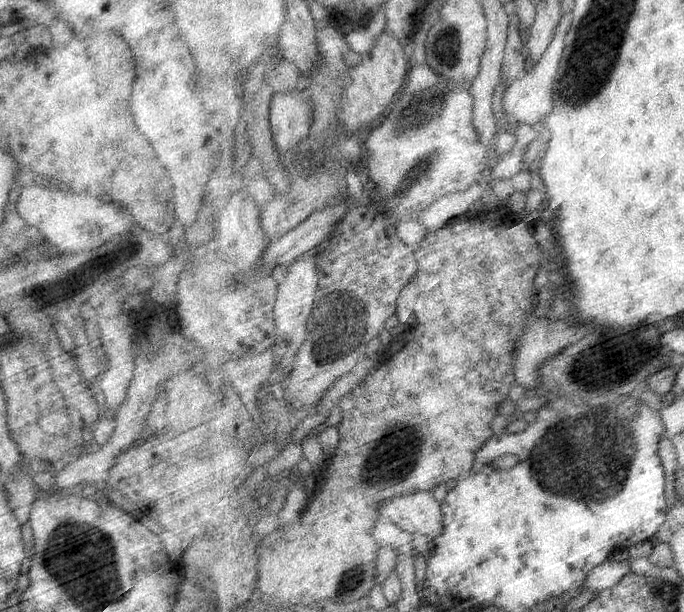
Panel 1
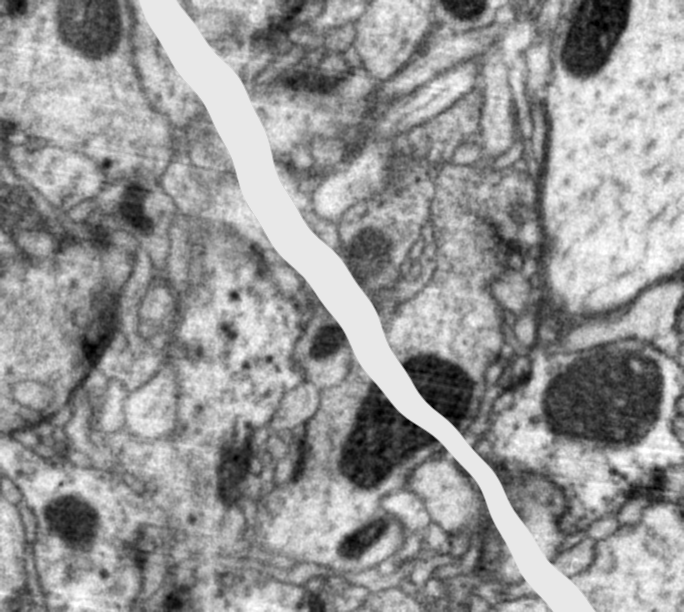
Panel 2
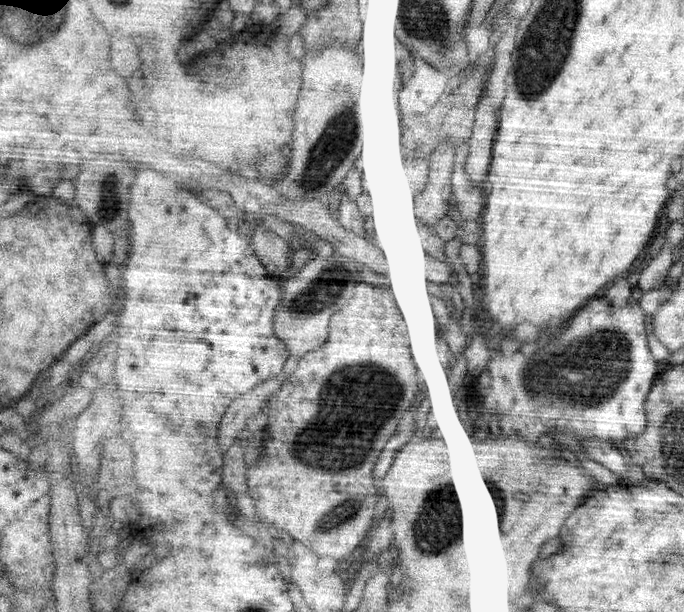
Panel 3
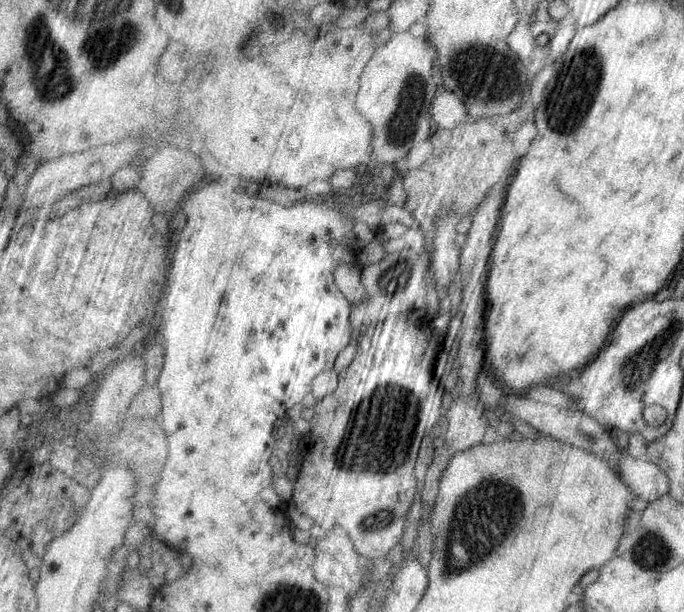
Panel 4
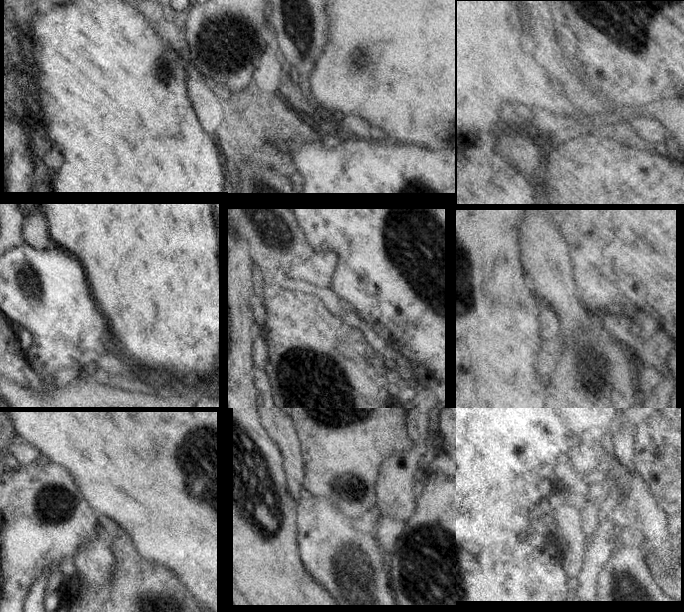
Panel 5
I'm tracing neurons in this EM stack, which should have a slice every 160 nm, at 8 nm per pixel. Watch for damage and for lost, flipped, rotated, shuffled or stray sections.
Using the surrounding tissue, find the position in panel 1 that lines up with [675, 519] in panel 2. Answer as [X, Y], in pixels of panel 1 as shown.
[642, 572]

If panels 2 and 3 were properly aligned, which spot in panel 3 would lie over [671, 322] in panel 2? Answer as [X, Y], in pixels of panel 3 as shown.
[635, 306]

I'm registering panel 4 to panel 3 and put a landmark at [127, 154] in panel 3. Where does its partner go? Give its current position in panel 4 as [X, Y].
[183, 160]

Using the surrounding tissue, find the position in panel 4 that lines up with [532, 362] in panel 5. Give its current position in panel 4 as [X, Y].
[175, 400]

